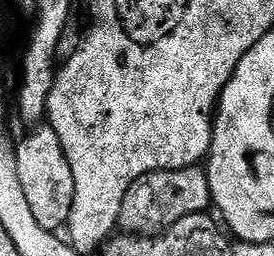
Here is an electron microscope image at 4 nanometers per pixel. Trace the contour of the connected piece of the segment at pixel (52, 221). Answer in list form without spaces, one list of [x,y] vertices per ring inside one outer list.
[[[42,123],[31,129],[34,130],[23,141],[17,142],[16,171],[20,171],[20,184],[24,187],[24,196],[28,199],[36,223],[45,229],[58,231],[68,223],[68,215],[72,215],[72,203],[76,195],[72,170],[52,126]]]

